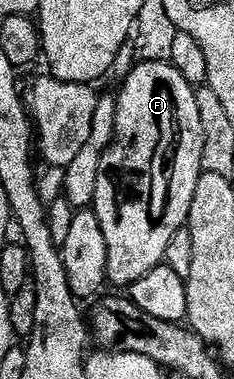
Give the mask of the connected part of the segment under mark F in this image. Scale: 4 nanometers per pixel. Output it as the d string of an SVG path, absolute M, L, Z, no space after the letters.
M138 62L135 70L122 82L122 91L116 94L118 107L116 108L116 124L114 138L110 147L102 154L100 160L100 176L96 176L96 196L94 197L94 215L100 220L100 228L104 228L104 241L108 243L107 279L122 288L129 288L133 282L140 280L140 276L148 276L152 268L163 265L166 261L168 244L178 230L189 223L192 196L196 196L196 184L202 179L202 153L204 152L204 124L200 124L200 108L196 104L196 90L184 76L180 76L178 69L169 62Z

